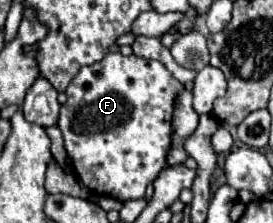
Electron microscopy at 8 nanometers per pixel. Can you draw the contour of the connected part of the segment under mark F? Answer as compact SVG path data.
M110 52L108 56L104 56L104 60L80 68L80 72L66 88L68 100L62 106L58 118L58 128L64 136L64 148L80 182L92 192L116 198L120 202L142 198L146 194L146 186L166 166L174 100L182 90L184 86L168 72L168 68L164 68L164 64L134 54L122 56L120 52Z

